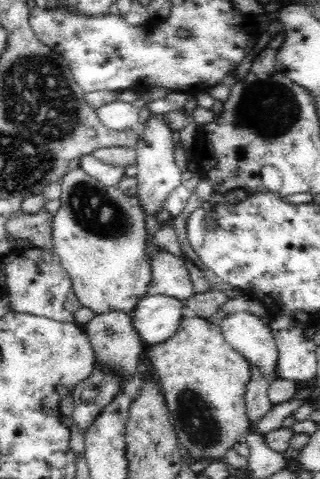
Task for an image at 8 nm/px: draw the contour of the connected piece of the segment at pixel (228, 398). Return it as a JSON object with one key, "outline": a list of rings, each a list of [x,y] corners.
{"outline":[[[190,314],[184,316],[172,338],[150,346],[148,357],[160,377],[159,385],[180,446],[197,461],[225,456],[249,426],[244,394],[251,378],[251,364],[228,345],[219,326]]]}

